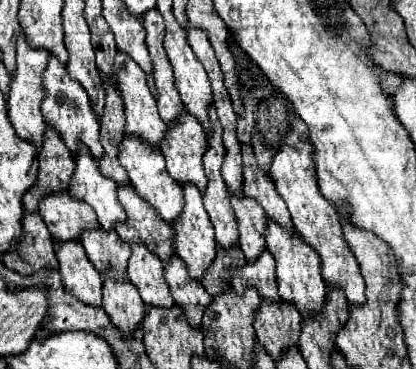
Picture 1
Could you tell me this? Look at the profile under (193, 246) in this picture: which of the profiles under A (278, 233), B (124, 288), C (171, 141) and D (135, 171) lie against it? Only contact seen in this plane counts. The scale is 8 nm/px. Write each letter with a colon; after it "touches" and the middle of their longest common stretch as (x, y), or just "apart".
A: apart
B: apart
C: touches (193, 184)
D: touches (182, 204)

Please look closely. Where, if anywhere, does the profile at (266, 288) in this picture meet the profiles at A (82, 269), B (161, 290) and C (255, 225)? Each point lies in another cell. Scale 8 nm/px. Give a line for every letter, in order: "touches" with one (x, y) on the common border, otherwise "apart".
A: apart
B: apart
C: touches (258, 256)

